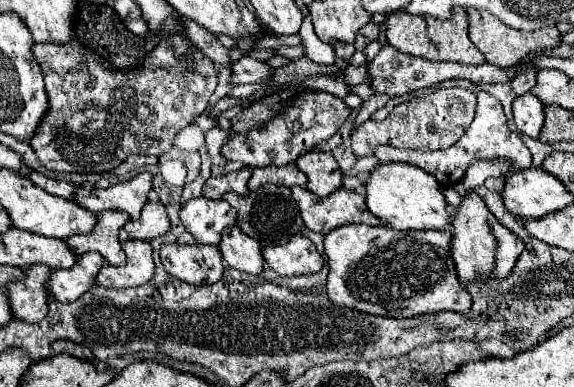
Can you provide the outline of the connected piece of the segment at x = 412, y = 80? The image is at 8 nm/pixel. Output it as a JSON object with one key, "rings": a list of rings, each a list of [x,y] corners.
{"rings":[[[384,45],[380,49],[380,53],[370,61],[368,65],[368,71],[372,75],[372,81],[370,85],[376,89],[376,93],[384,93],[384,95],[390,95],[390,97],[396,97],[396,95],[404,95],[404,93],[410,93],[410,91],[418,91],[418,89],[424,89],[424,87],[432,87],[440,81],[446,81],[446,79],[468,79],[472,83],[510,83],[514,79],[516,73],[520,73],[520,69],[498,69],[490,63],[482,63],[482,65],[462,65],[462,63],[436,63],[436,61],[426,61],[422,57],[412,57],[412,55],[406,55],[406,53],[398,53],[392,45]]]}

